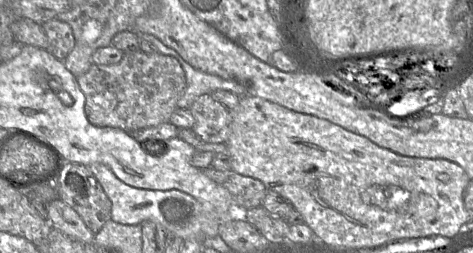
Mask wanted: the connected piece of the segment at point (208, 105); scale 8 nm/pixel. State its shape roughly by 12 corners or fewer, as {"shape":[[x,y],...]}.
{"shape":[[211,94],[190,106],[204,143],[225,143],[231,112]]}

